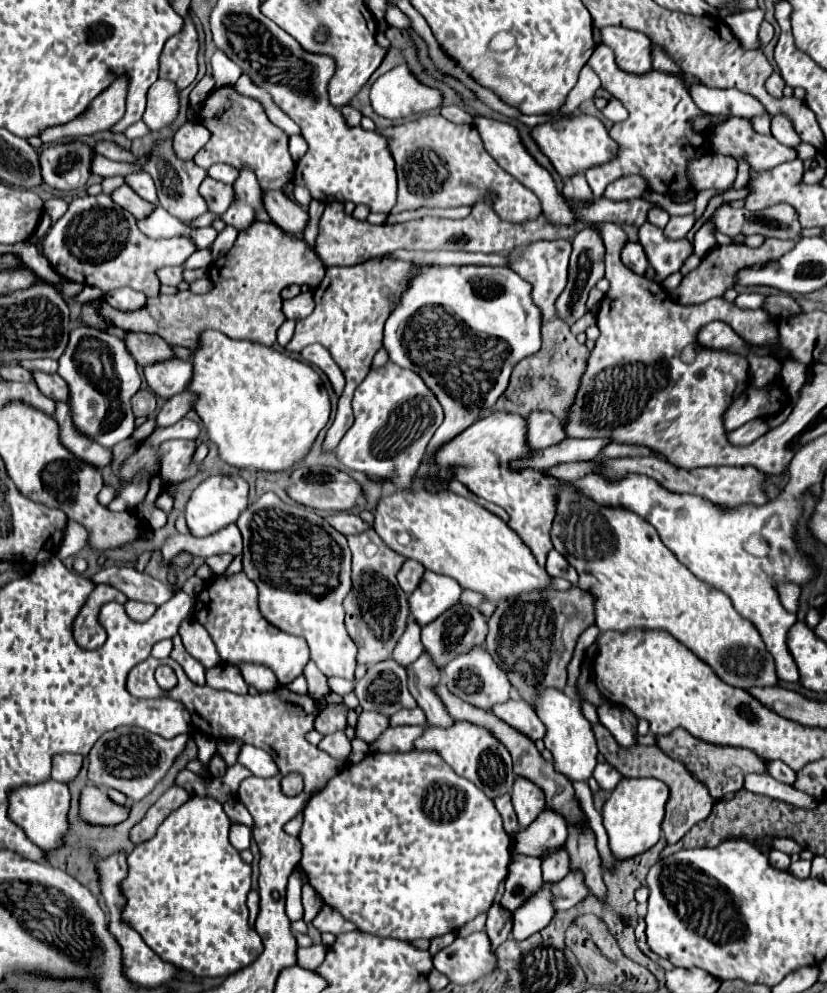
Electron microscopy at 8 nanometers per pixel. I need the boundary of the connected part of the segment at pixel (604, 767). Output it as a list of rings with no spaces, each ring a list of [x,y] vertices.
[[[599,763],[599,765],[595,767],[593,777],[595,777],[595,781],[599,783],[599,787],[601,787],[601,789],[605,789],[605,791],[615,789],[615,787],[617,787],[617,783],[621,781],[619,771],[617,771],[617,769],[613,769],[609,763]]]

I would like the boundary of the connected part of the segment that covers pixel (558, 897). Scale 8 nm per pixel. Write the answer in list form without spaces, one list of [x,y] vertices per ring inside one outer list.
[[[569,873],[563,881],[551,887],[551,895],[553,895],[553,901],[551,901],[553,909],[561,911],[561,909],[571,909],[573,905],[577,905],[583,897],[589,895],[589,891],[583,885],[581,873]]]

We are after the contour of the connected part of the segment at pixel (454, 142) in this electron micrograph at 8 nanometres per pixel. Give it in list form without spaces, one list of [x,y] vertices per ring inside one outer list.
[[[423,115],[415,121],[407,121],[401,125],[393,125],[387,129],[379,129],[379,133],[389,143],[389,153],[395,161],[395,169],[399,175],[399,197],[397,205],[391,213],[401,213],[407,209],[419,209],[419,207],[461,207],[461,205],[473,205],[475,201],[481,201],[489,191],[493,193],[493,209],[495,213],[509,223],[523,223],[539,217],[541,205],[539,199],[531,189],[521,185],[515,177],[511,177],[505,169],[497,165],[497,161],[485,151],[479,131],[473,125],[455,125],[447,121],[441,115]]]

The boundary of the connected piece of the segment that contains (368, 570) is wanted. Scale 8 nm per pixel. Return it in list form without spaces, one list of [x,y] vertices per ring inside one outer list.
[[[333,513],[327,517],[327,523],[339,533],[349,535],[347,541],[353,551],[353,589],[343,605],[347,611],[345,625],[349,637],[357,645],[357,665],[375,665],[391,657],[391,651],[407,625],[407,593],[395,579],[397,571],[407,559],[391,551],[375,533],[375,529],[369,527],[359,515]]]

